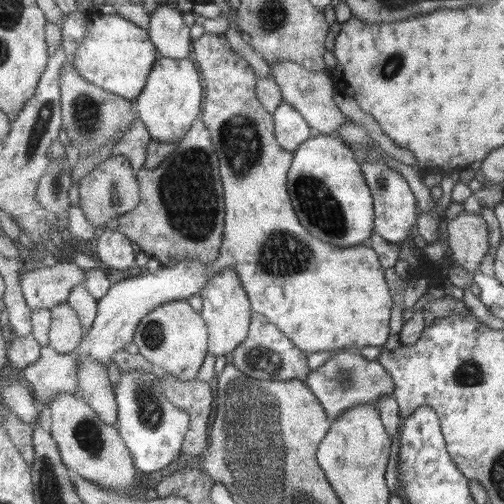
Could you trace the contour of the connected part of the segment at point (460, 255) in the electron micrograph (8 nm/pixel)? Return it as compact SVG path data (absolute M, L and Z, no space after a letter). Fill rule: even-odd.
M462 211L447 223L448 244L452 259L464 270L479 270L481 260L488 253L488 228L481 215Z

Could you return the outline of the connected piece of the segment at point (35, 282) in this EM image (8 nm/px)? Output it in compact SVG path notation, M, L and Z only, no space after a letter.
M62 261L51 267L23 268L20 282L32 311L41 308L54 310L56 305L69 302L73 288L84 284L86 275L86 269L80 268L76 262Z

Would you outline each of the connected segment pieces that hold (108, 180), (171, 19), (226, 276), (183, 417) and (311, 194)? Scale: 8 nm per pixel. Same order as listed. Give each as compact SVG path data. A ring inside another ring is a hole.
M127 156L111 157L81 182L80 206L85 210L90 221L97 226L99 233L105 230L105 226L108 226L113 218L120 218L126 213L131 213L142 204L142 183L138 178L139 172L134 169L132 164L133 161L129 160Z
M157 6L152 16L152 42L161 55L185 59L192 56L192 30L178 8Z
M234 268L221 269L218 274L214 274L203 290L200 290L203 308L200 314L208 323L208 330L211 333L210 348L215 357L224 356L233 352L242 340L248 336L248 324L250 314L252 314L251 301L247 296L247 291L243 288L243 283L236 276Z
M155 366L152 372L146 370L121 372L115 390L120 407L120 418L116 427L132 450L132 456L140 472L158 472L168 468L183 454L185 439L191 430L191 416L188 411L176 407L176 404L171 402L163 372Z
M315 134L292 154L287 191L300 224L312 236L332 246L369 243L374 228L373 196L356 153L335 134Z

